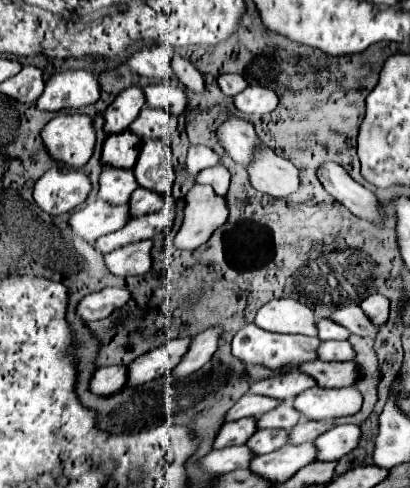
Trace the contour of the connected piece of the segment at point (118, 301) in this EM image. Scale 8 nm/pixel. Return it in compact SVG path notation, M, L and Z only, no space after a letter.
M103 288L101 292L87 294L87 298L83 298L77 304L77 316L85 322L101 320L101 318L109 316L115 308L121 308L127 300L129 300L127 290L123 290L123 288Z

